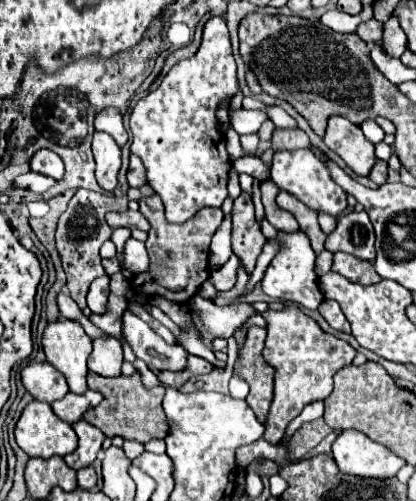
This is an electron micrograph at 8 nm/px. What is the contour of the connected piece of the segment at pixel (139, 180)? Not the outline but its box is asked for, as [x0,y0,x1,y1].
[127,155,147,186]

